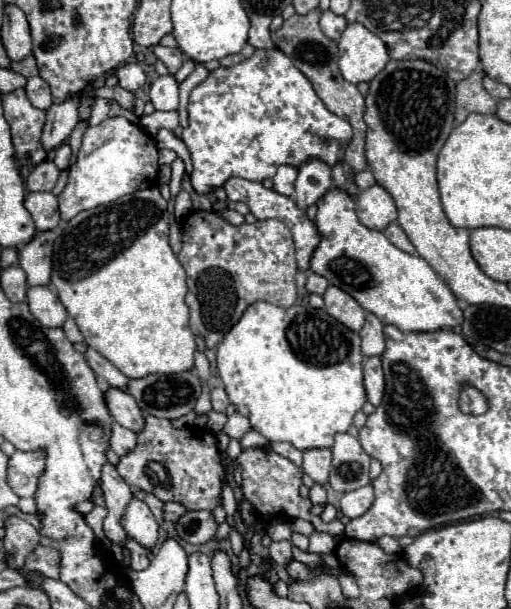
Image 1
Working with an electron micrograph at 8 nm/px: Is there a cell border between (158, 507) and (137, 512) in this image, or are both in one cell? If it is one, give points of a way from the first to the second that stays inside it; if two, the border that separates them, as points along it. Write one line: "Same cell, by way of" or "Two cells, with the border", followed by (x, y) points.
Two cells, with the border (135, 497), (148, 504), (159, 525)

